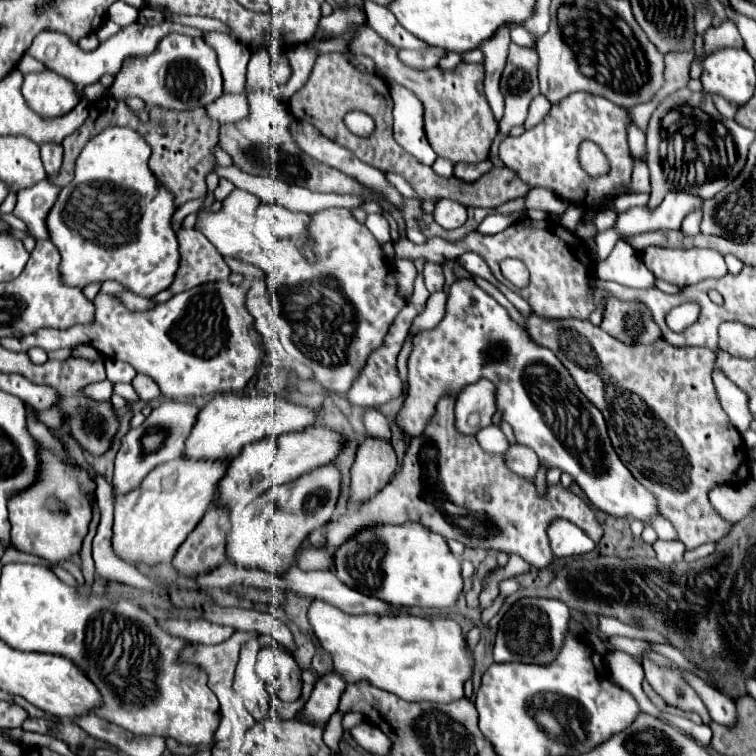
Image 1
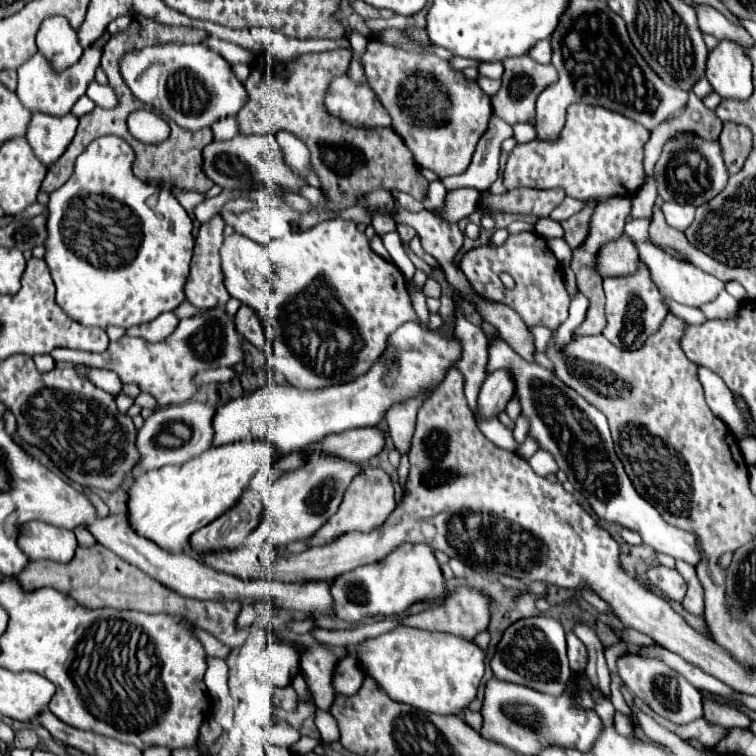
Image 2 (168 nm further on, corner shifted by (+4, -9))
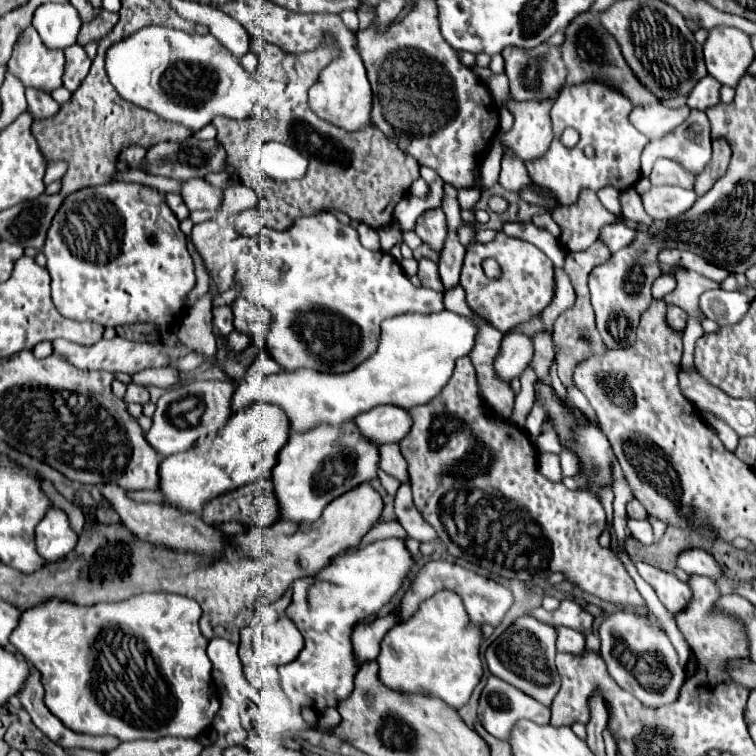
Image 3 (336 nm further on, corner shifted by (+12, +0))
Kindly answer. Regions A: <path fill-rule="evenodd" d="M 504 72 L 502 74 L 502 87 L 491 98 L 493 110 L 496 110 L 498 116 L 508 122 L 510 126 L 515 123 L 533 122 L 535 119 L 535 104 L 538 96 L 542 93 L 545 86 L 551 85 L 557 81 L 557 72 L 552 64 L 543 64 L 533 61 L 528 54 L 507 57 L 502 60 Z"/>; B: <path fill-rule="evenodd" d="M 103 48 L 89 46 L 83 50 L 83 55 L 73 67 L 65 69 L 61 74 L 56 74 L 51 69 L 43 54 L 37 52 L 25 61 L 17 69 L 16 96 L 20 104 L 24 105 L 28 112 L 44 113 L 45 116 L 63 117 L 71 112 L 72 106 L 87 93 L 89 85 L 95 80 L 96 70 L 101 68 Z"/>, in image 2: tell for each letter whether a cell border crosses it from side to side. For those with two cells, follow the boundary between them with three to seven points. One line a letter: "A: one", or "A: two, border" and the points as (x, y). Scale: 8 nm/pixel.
A: one
B: one

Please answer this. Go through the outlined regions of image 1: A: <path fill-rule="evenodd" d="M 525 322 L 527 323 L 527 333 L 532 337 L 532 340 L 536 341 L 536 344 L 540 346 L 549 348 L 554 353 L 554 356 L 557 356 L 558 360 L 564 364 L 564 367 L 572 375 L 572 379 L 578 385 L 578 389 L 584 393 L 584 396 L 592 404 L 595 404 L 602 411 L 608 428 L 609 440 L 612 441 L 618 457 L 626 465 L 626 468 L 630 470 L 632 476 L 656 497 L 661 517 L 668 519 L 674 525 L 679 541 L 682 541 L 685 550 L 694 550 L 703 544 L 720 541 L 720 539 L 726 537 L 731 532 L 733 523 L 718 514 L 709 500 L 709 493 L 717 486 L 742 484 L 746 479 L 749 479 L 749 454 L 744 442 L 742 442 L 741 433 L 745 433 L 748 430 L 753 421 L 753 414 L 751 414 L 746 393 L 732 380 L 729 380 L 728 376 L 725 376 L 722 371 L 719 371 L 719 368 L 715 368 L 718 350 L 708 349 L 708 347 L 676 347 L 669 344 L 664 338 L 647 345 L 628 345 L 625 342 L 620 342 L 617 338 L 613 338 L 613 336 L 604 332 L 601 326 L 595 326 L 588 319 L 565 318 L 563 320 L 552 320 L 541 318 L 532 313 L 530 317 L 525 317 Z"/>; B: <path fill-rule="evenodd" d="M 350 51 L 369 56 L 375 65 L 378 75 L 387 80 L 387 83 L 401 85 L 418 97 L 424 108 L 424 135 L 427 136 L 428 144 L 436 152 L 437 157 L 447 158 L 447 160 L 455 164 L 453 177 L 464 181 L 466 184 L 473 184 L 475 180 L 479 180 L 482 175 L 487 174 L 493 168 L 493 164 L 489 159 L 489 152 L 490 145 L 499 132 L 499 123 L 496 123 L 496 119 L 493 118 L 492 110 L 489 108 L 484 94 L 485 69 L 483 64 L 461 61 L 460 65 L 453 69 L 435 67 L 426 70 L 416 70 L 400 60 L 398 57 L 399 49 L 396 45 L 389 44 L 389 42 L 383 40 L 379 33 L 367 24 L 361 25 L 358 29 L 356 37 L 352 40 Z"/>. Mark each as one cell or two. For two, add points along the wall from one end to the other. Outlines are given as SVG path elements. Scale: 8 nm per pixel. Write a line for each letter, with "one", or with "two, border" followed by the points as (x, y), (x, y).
A: two, border (714, 366), (711, 371), (711, 379), (719, 405), (729, 421), (741, 432)
B: two, border (488, 159), (477, 163), (459, 162), (455, 165)

